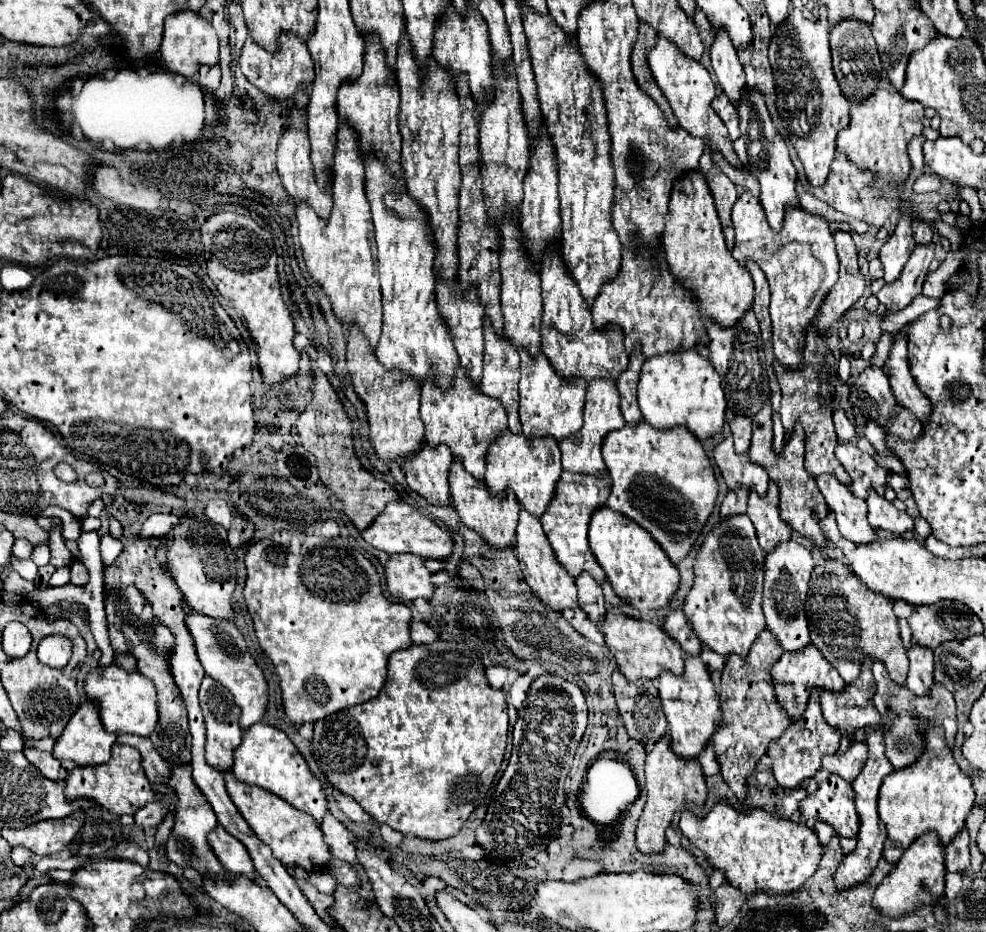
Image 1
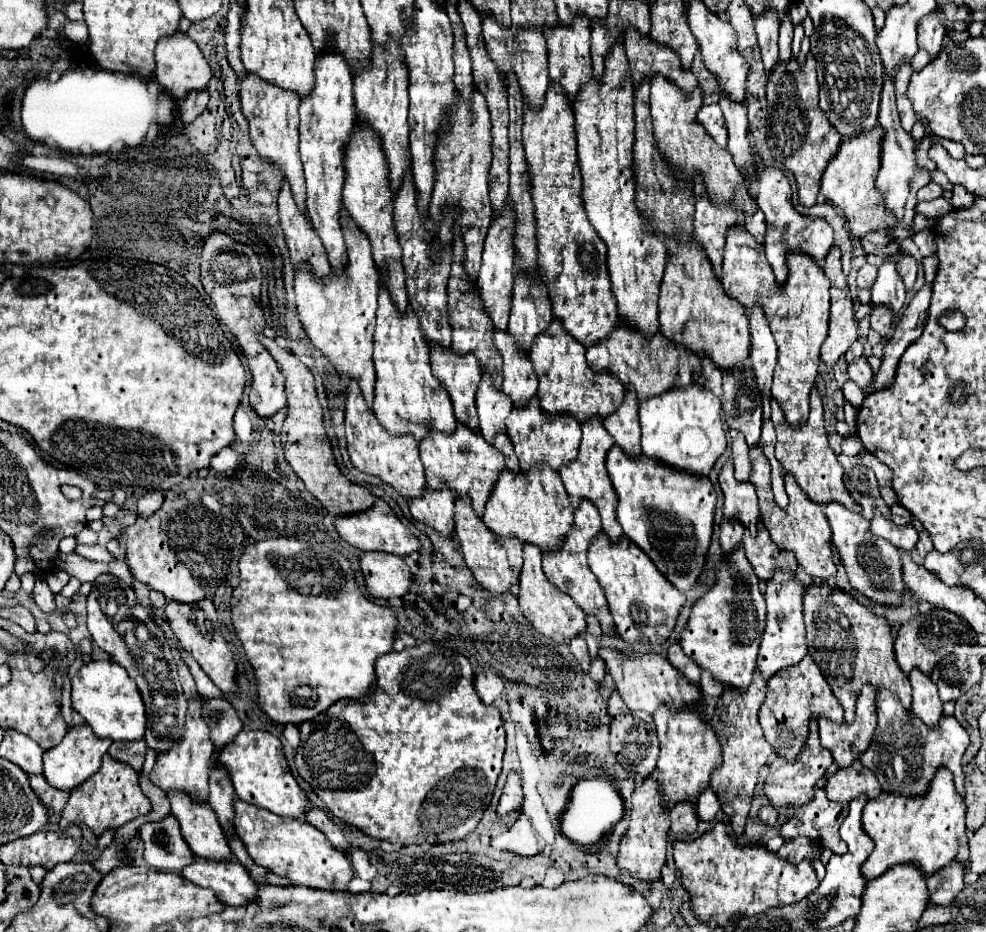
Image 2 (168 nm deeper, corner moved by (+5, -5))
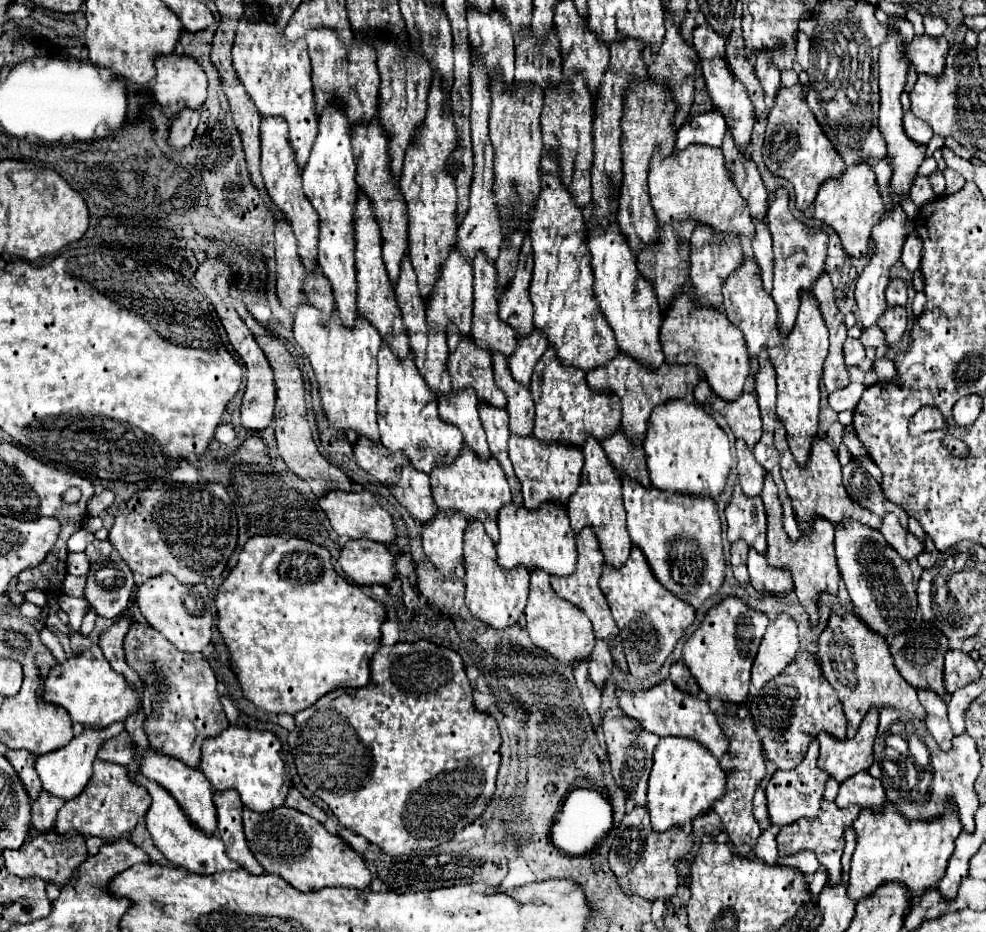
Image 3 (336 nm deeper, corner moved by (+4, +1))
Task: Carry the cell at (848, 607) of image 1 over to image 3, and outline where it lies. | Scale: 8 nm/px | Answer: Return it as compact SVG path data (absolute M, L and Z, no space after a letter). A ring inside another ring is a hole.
M830 614L824 632L816 640L816 648L816 656L826 680L830 680L844 704L844 714L848 718L848 736L854 736L862 716L866 716L872 706L892 706L908 710L918 718L926 716L924 706L918 702L916 688L906 684L906 680L902 680L902 676L896 672L886 638L878 632L872 632L872 628L868 628L862 618L854 614Z

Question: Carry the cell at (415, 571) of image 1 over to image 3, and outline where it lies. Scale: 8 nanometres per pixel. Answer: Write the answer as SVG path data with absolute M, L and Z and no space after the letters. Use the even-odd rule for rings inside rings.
M350 540L338 558L344 574L360 586L390 584L396 578L394 554L386 544L372 540Z

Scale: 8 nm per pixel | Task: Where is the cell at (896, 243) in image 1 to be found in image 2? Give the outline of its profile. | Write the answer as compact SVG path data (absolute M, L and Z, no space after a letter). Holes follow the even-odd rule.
M885 260L879 268L879 276L871 288L871 308L873 306L885 306L893 310L893 314L899 314L899 310L905 304L905 286L901 276L897 274L897 266L891 260Z

